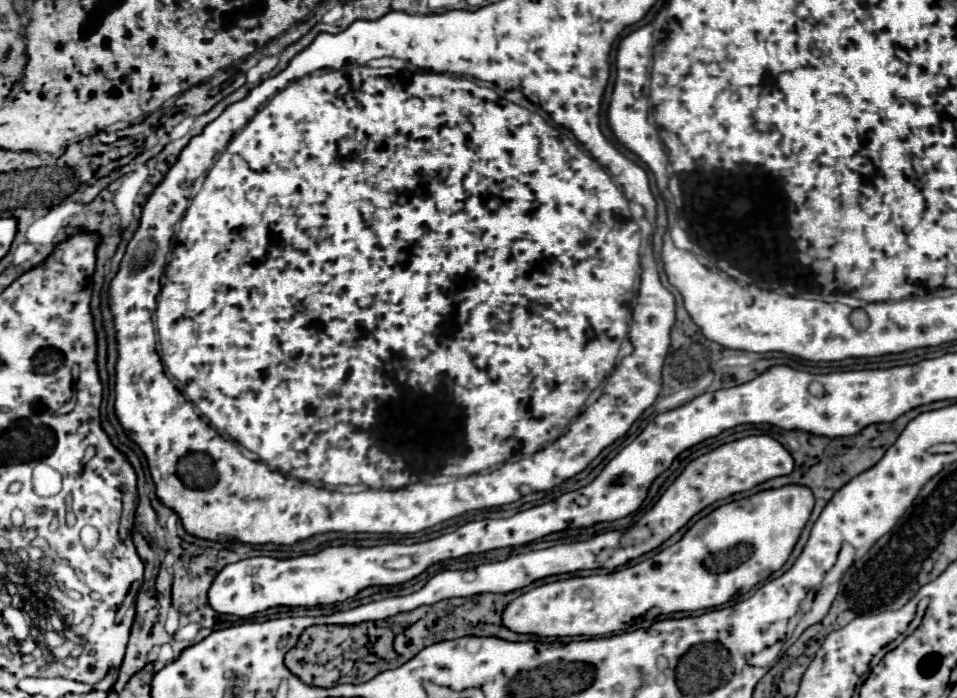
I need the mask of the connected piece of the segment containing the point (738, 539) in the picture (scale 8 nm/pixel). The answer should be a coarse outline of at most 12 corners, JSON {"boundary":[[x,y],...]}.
{"boundary":[[814,496],[724,504],[604,576],[532,588],[504,626],[604,636],[728,604],[780,570]]}

